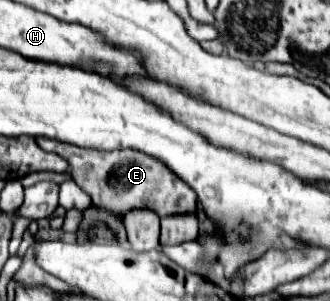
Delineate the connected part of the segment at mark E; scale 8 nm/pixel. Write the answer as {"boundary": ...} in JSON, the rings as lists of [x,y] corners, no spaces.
{"boundary":[[[36,137],[36,143],[68,161],[68,171],[72,179],[84,193],[92,197],[92,203],[96,207],[112,209],[120,217],[128,209],[138,207],[150,207],[160,217],[196,211],[194,191],[190,191],[190,187],[182,183],[182,179],[178,179],[166,165],[158,163],[156,159],[150,159],[150,155],[142,155],[142,151],[90,151],[46,137]]]}

